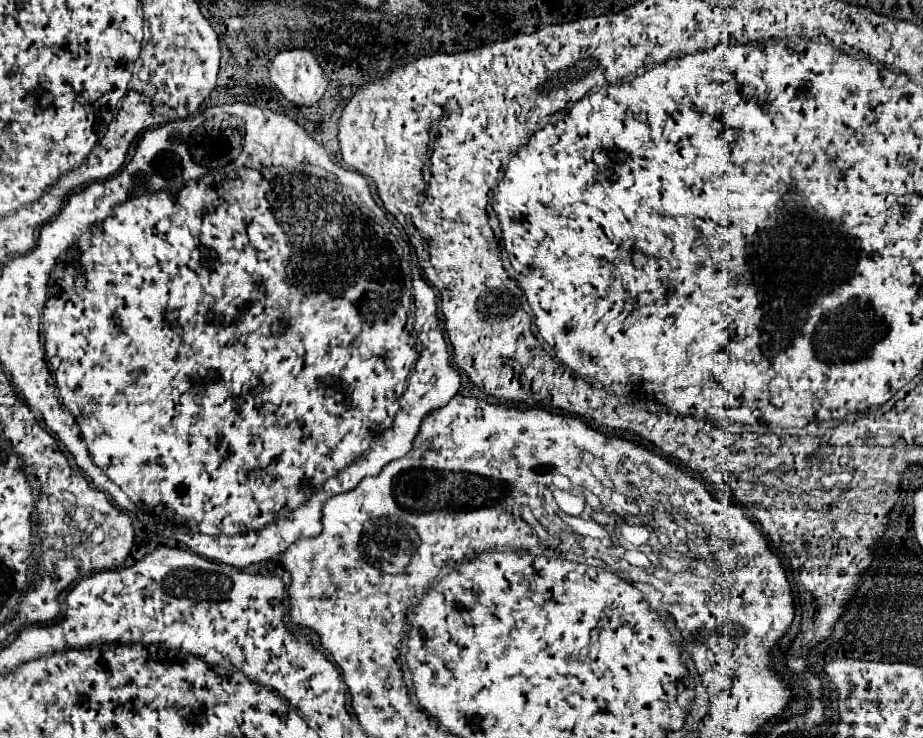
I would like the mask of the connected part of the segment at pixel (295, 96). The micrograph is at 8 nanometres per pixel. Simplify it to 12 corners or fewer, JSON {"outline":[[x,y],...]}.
{"outline":[[283,50],[269,68],[279,92],[311,106],[325,92],[317,58]]}

